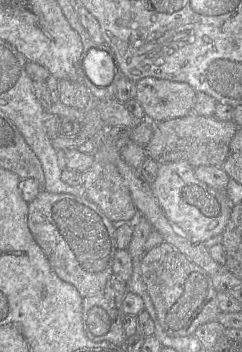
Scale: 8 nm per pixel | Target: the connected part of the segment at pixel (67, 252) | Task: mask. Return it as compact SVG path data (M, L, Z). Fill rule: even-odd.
M42 189L34 200L28 203L27 221L34 240L61 280L73 285L82 298L103 293L107 280L113 274L113 260L117 250L116 228L95 203L86 196L50 193Z

